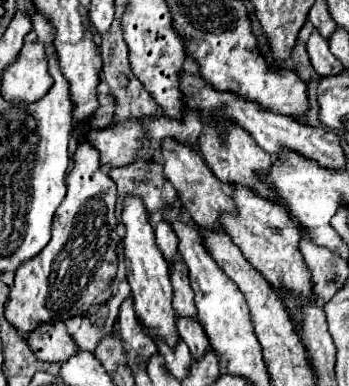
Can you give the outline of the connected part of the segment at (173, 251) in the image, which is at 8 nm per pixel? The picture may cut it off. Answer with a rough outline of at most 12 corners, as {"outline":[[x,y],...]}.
{"outline":[[164,218],[158,222],[156,244],[168,264],[176,262],[178,236]]}

